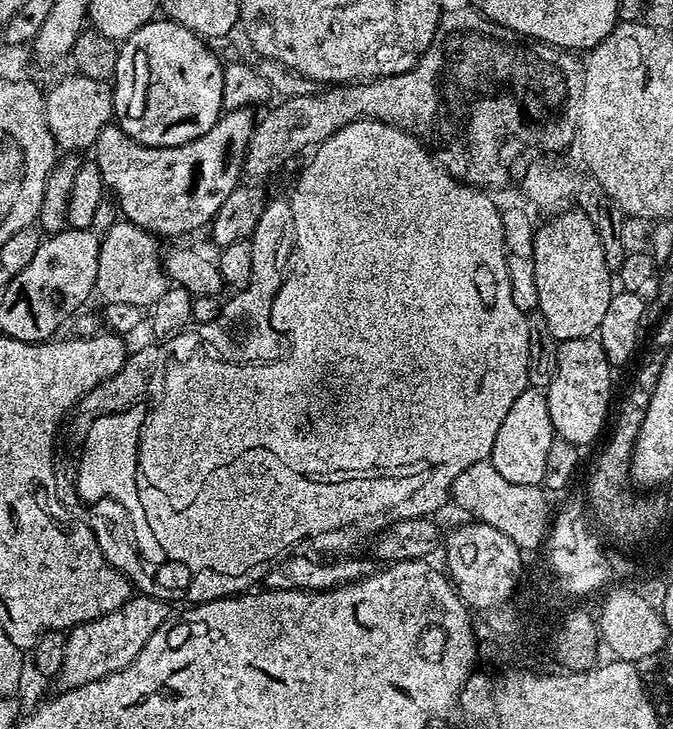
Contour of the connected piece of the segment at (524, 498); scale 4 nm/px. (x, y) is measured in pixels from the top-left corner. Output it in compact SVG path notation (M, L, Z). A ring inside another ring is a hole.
M485 459L462 469L453 482L450 500L462 511L469 512L473 521L502 530L502 534L506 534L506 538L510 538L521 550L528 550L539 549L545 543L550 529L547 498L543 487L517 486L514 482L506 482L506 478L502 478L502 474L498 474L492 463Z

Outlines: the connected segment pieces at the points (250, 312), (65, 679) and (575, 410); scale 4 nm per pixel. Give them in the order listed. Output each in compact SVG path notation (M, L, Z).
M287 195L276 196L267 201L262 210L262 218L254 226L252 242L252 257L256 263L256 274L248 287L232 294L222 307L226 309L226 316L232 320L262 320L262 312L272 308L276 291L288 276L292 263L292 251L295 242L294 211L291 209L291 199Z
M134 594L118 610L80 624L65 635L61 670L54 677L60 692L69 692L78 686L86 686L121 672L130 666L130 662L134 662L134 658L138 658L138 650L150 642L150 634L154 634L154 630L158 630L158 626L162 626L162 622L166 622L170 615L169 601L155 594L147 595Z
M591 336L561 340L556 353L558 366L546 390L553 433L559 439L577 446L592 444L599 438L600 431L602 436L610 420L608 407L612 404L613 365L609 364L599 339Z

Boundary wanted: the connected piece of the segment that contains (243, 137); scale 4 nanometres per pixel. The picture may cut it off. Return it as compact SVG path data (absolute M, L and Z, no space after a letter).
M234 108L225 111L219 122L202 138L186 142L182 146L169 148L147 148L145 144L131 138L120 129L120 125L111 122L101 130L94 145L94 162L104 179L104 187L110 193L119 215L125 220L142 226L142 230L151 232L157 238L164 236L184 236L187 232L196 232L200 227L211 225L218 206L230 198L235 188L241 187L244 170L244 155L252 137L254 116L248 108Z

